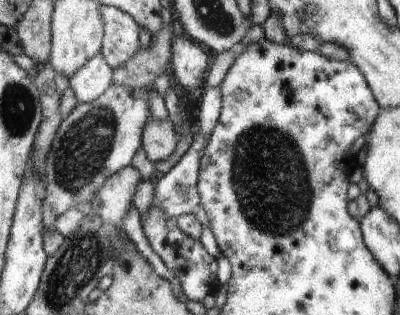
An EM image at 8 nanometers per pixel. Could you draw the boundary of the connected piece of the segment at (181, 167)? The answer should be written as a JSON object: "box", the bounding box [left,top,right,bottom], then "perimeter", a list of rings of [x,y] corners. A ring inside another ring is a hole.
{"box":[153,128,221,259],"perimeter":[[[196,128],[193,132],[193,141],[192,144],[190,144],[190,148],[188,148],[181,159],[176,162],[167,173],[164,173],[164,176],[162,176],[158,182],[156,182],[153,198],[156,200],[156,206],[158,206],[160,210],[164,210],[166,216],[172,216],[172,218],[176,219],[183,214],[196,216],[200,221],[200,224],[202,224],[202,234],[199,239],[205,245],[207,251],[217,259],[221,255],[221,252],[218,248],[218,243],[216,242],[214,234],[210,232],[206,210],[200,206],[200,195],[198,194],[197,189],[200,161],[207,142],[206,136]]]}

